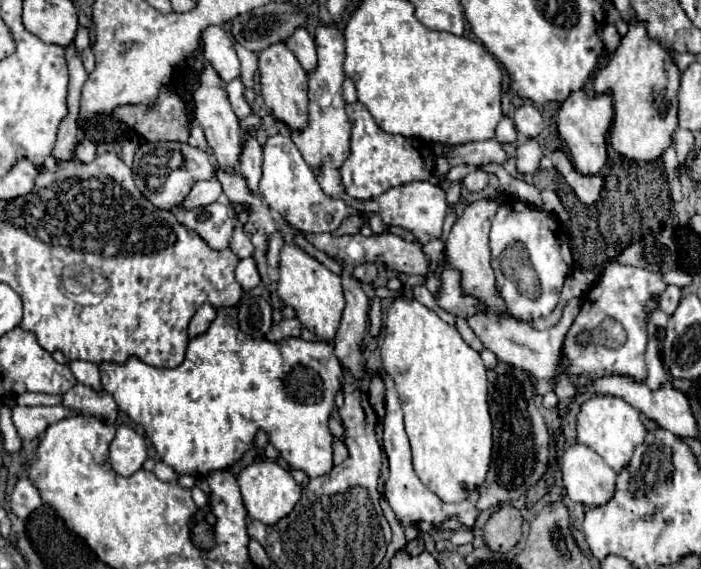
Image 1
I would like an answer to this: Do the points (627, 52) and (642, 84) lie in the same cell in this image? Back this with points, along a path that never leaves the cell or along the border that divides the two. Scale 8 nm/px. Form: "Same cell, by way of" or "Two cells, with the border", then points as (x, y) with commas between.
Same cell, by way of (639, 68)

